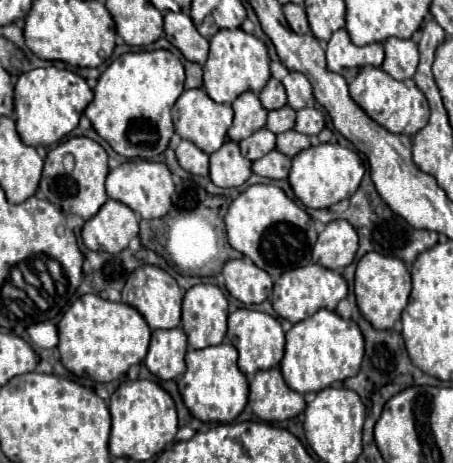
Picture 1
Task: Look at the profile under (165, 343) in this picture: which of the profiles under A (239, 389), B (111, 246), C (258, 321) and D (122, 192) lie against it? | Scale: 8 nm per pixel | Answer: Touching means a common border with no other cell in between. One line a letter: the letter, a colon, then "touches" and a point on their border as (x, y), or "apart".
A: touches (185, 364)
B: apart
C: apart
D: apart

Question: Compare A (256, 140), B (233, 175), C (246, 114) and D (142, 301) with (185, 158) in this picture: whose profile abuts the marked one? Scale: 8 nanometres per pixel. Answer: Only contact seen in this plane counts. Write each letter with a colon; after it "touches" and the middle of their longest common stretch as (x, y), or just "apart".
A: apart
B: touches (208, 165)
C: apart
D: apart

